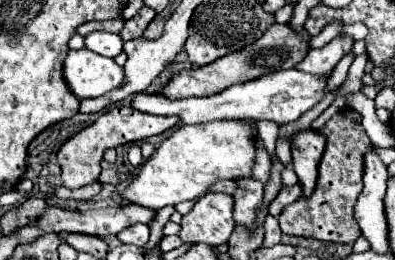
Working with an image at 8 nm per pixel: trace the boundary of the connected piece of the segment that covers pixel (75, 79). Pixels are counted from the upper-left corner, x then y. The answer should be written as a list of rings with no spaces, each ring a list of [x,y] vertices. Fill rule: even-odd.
[[[69,49],[63,59],[63,79],[77,99],[101,97],[123,81],[123,67],[93,51]]]

